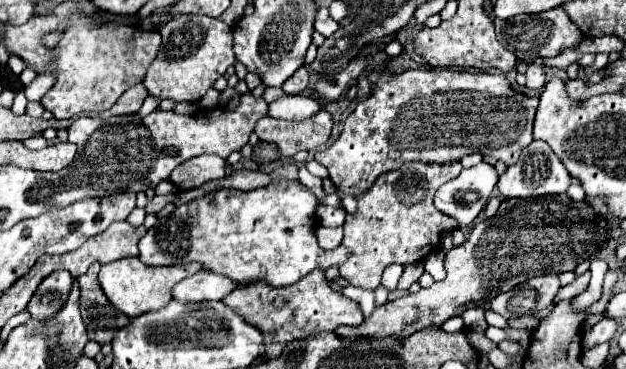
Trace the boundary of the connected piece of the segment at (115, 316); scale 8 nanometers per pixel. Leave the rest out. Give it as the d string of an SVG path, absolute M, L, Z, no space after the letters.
M92 263L90 269L76 281L80 287L80 311L88 329L88 339L104 345L110 343L114 331L124 327L130 319L106 299L98 283L98 269L100 263Z

